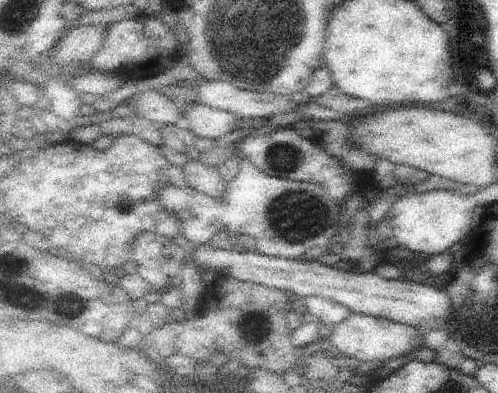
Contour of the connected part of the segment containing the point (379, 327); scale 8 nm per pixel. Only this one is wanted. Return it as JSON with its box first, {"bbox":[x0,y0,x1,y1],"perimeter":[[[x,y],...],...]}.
{"bbox":[329,312,422,362],"perimeter":[[[353,312],[350,316],[339,322],[329,339],[331,343],[347,357],[357,358],[363,362],[382,362],[390,358],[406,356],[411,350],[420,345],[422,334],[413,326],[397,323],[384,317]]]}

